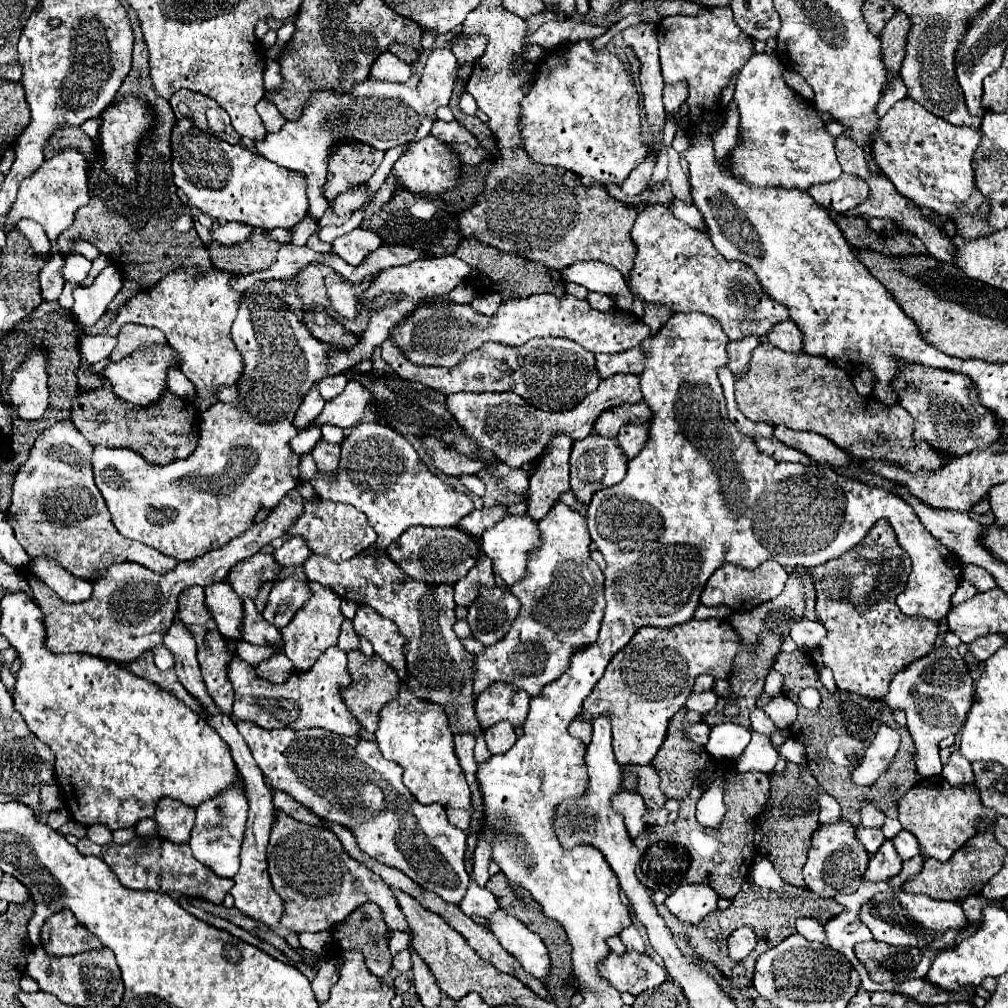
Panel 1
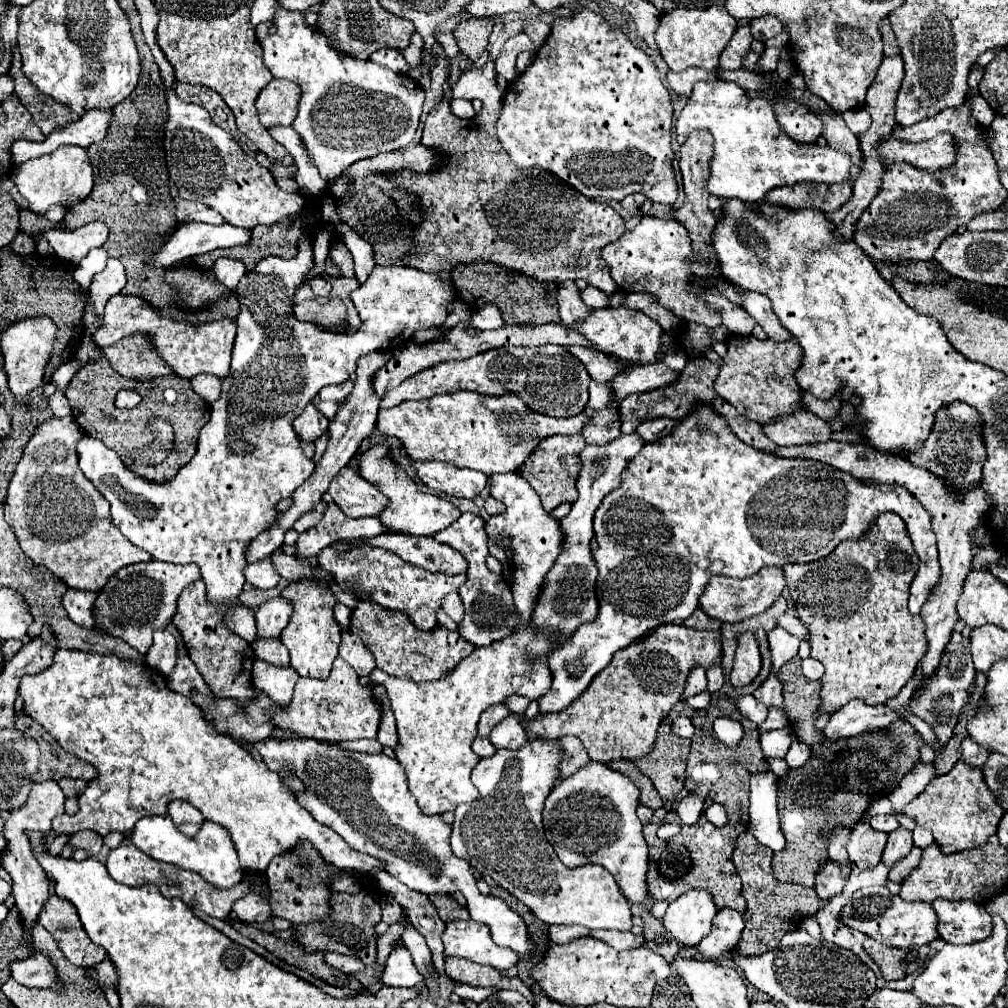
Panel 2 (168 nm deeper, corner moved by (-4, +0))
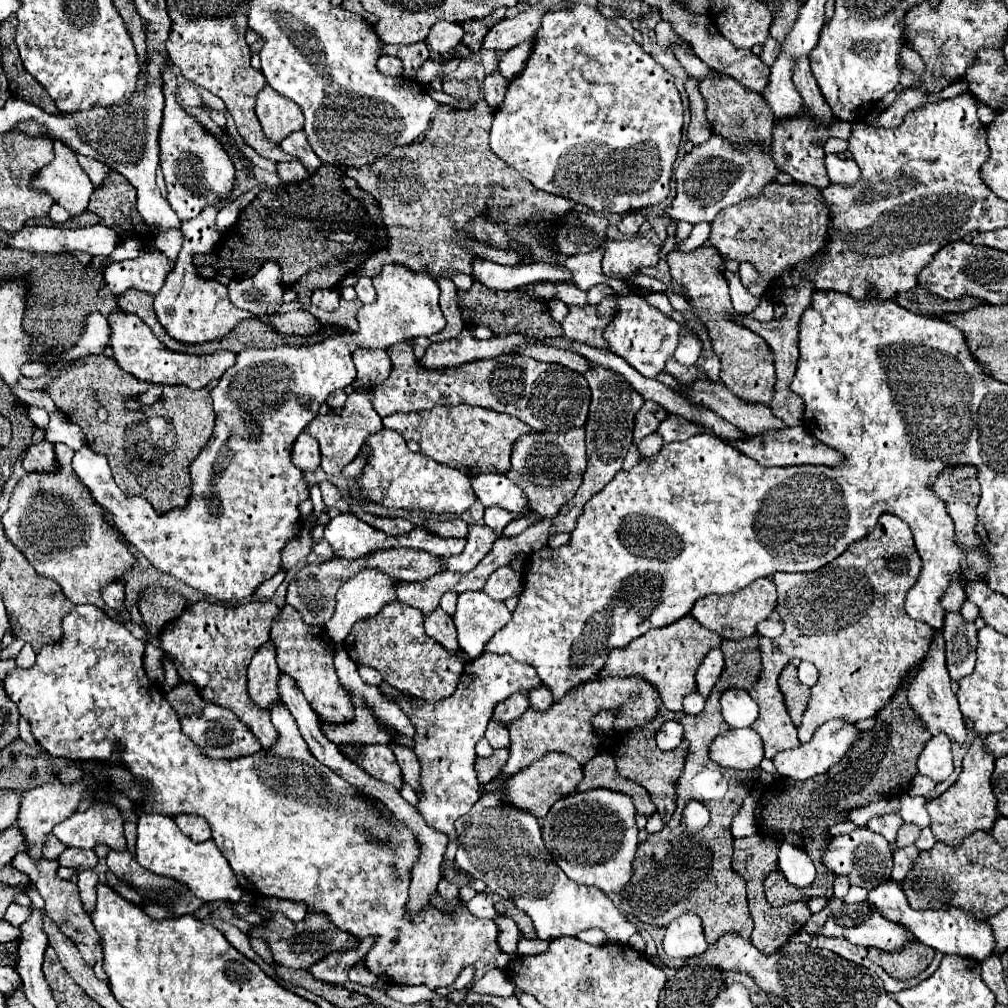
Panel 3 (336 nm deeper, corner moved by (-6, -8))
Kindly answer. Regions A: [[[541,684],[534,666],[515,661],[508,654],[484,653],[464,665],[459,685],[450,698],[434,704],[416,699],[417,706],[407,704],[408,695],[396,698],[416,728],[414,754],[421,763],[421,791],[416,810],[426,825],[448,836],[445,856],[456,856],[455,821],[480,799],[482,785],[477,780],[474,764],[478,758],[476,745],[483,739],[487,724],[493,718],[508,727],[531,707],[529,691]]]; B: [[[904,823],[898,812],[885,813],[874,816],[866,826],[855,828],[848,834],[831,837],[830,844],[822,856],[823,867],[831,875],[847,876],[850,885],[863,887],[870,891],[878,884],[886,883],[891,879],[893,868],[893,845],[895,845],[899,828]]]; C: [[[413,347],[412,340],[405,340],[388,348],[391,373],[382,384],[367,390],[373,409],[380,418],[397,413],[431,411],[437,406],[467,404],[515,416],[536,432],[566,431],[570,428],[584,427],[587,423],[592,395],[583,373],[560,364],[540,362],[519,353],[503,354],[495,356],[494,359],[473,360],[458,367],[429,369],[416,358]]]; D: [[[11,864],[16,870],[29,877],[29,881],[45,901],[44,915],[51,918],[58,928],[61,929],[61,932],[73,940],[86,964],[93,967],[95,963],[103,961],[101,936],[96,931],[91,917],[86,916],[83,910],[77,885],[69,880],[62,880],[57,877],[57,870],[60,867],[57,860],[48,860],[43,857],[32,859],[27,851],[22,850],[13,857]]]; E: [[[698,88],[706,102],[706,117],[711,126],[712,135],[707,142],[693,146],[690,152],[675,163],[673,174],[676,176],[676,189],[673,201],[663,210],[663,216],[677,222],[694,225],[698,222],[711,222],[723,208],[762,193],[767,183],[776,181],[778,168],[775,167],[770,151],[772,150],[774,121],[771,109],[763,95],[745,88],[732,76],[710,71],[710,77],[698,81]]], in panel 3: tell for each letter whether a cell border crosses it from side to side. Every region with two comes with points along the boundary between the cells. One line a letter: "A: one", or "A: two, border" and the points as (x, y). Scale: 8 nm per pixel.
A: two, border (528, 691), (516, 691), (497, 703), (491, 712), (492, 717)
B: two, border (865, 827), (880, 834), (892, 846)
C: one
D: one
E: two, border (712, 133), (722, 135), (735, 145), (755, 142), (769, 153)

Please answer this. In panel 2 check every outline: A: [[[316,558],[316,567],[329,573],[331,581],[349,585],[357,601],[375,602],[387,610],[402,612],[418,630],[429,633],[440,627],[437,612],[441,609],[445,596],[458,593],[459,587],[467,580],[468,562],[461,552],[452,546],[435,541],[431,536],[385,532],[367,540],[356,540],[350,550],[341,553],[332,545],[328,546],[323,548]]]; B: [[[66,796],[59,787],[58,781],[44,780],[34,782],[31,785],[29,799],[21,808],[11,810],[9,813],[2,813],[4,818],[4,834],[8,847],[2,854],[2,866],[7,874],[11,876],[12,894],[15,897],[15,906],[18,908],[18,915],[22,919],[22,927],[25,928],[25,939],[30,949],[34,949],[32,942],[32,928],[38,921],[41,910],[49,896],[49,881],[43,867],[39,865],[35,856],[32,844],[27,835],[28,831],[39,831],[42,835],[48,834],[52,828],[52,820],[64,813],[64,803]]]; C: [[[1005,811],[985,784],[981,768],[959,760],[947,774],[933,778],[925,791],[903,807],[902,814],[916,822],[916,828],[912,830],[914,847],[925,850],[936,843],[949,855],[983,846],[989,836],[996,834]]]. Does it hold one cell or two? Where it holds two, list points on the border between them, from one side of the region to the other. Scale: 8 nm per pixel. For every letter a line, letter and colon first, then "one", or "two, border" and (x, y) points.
A: two, border (353, 545), (366, 541), (393, 551), (409, 563), (429, 571), (465, 574)
B: one
C: two, border (916, 827), (925, 827), (932, 834), (934, 842)

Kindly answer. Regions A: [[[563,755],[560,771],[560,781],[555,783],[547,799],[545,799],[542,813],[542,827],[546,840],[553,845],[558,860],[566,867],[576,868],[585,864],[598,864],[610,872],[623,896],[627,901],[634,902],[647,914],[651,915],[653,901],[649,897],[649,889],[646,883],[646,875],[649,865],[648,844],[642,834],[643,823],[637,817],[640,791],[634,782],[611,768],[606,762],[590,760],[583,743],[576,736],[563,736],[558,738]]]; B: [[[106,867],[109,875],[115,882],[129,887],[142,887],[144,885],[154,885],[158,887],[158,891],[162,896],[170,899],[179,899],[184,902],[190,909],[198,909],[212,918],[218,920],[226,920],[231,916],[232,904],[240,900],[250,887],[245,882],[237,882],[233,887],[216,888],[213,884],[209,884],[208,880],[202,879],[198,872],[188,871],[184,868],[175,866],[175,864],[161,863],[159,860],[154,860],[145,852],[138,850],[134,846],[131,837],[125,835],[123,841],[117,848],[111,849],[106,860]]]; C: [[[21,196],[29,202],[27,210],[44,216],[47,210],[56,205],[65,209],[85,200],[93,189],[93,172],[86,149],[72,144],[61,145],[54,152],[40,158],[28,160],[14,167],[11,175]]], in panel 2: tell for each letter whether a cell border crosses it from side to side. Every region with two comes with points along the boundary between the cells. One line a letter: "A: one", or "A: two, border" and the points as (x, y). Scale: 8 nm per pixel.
A: two, border (590, 760), (571, 775), (560, 779)
B: one
C: one

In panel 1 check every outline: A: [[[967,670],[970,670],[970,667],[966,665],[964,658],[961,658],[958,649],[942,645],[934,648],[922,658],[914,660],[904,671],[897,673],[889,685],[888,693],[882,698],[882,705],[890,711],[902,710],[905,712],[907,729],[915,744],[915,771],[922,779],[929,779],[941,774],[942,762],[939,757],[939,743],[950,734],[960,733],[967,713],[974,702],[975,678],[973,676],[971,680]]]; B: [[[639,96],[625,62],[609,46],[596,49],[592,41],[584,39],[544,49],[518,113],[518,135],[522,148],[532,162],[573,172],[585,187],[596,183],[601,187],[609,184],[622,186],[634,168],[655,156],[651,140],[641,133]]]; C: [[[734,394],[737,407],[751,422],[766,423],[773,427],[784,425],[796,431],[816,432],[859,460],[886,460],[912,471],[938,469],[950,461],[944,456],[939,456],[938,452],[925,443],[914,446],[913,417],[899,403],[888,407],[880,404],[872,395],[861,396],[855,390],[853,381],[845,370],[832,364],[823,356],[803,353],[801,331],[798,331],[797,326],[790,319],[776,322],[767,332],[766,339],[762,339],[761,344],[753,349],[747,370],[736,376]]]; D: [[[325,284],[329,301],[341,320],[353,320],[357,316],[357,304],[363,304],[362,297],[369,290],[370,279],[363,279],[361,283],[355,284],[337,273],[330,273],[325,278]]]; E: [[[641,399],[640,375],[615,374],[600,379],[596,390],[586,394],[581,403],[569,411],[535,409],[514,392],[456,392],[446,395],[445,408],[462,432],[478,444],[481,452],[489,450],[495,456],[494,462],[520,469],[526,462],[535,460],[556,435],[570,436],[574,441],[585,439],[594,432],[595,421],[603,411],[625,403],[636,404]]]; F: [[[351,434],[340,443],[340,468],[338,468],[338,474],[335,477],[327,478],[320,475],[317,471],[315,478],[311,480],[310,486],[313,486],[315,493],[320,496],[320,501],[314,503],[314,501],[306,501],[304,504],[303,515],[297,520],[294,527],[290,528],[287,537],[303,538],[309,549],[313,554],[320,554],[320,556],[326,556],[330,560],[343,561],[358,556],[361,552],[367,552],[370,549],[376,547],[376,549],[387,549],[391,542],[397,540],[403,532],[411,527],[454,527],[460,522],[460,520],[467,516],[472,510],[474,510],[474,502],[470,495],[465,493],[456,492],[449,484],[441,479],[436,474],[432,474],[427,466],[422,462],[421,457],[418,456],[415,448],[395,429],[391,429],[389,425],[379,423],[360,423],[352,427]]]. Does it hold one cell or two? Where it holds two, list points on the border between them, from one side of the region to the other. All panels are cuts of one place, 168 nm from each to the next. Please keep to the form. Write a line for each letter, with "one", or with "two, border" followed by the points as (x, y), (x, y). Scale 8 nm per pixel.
A: one
B: one
C: two, border (765, 339), (785, 351), (802, 353)
D: one
E: one
F: two, border (320, 499), (351, 503), (360, 510), (366, 516), (377, 535), (374, 546)

